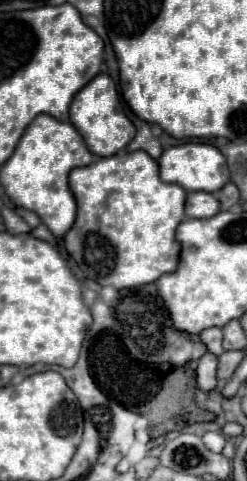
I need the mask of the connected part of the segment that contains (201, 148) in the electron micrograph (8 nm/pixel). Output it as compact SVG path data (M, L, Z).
M187 142L180 146L170 146L158 158L158 166L160 166L160 178L164 182L180 184L188 192L194 192L194 190L218 192L228 182L228 176L230 176L226 158L220 154L220 150L212 144L202 142Z

